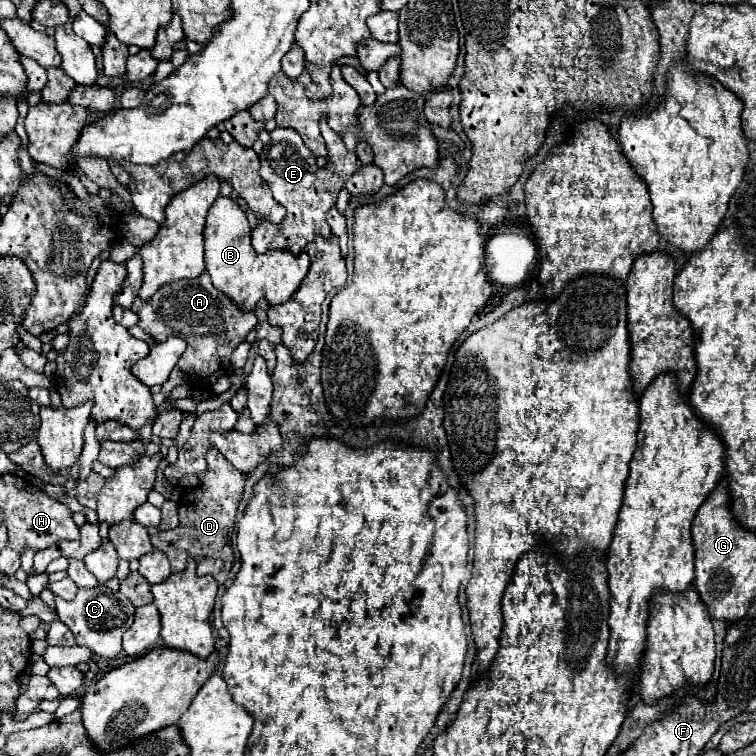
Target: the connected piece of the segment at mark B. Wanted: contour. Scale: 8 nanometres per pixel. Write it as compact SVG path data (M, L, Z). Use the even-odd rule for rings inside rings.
M218 197L206 215L204 247L206 247L206 271L212 277L216 289L220 289L240 311L254 311L260 299L266 299L272 307L284 303L298 291L300 283L308 275L310 257L300 253L298 257L288 251L268 251L258 255L250 243L250 231L246 213L232 197Z

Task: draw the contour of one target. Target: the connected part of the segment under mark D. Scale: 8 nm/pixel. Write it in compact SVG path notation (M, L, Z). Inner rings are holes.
M214 447L208 449L206 459L208 459L208 471L200 475L200 487L180 497L180 503L178 503L180 525L164 533L152 535L152 545L166 553L174 573L184 571L188 565L188 559L194 559L198 565L198 575L210 573L220 585L224 585L234 565L234 551L230 547L230 537L236 523L238 503L242 501L242 489L244 489L246 477L238 469L234 469L224 459L224 455L218 453Z

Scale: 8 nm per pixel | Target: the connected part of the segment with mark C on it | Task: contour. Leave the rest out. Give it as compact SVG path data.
M98 585L92 589L78 589L78 595L72 601L64 601L58 595L54 595L54 601L58 617L74 633L76 645L94 651L94 655L102 659L114 659L120 655L122 635L134 621L134 605L130 603L130 599L126 599L120 591L114 593L108 587Z

